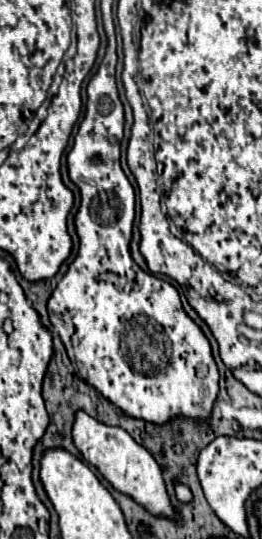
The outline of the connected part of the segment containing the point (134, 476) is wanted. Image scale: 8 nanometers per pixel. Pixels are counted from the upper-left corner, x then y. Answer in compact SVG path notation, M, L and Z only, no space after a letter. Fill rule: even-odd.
M85 411L75 413L73 421L73 443L81 451L81 455L99 469L99 473L121 493L133 497L139 505L149 509L153 515L165 515L177 519L175 509L169 503L169 495L161 477L161 469L155 463L153 455L133 441L133 437L121 427L109 427Z

